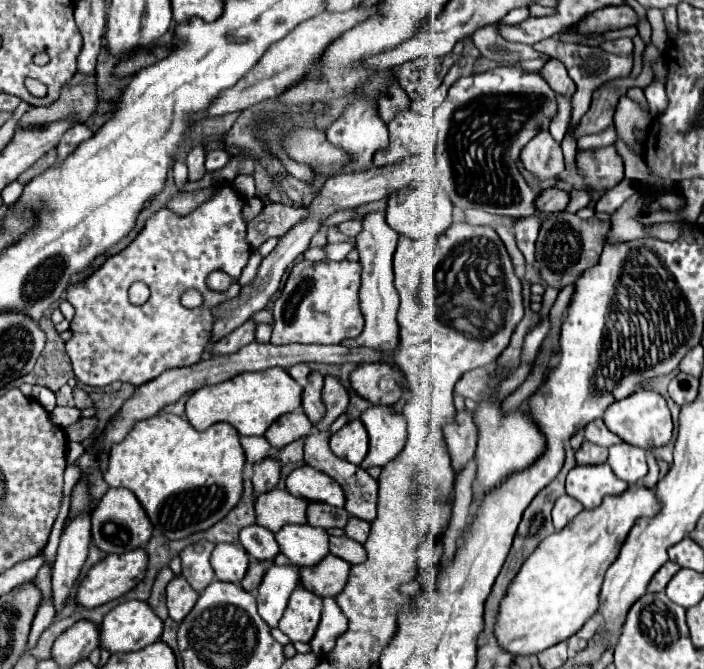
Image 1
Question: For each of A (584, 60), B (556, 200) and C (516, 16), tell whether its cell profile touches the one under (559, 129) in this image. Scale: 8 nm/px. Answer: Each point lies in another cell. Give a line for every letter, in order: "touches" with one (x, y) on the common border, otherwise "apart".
A: touches (571, 112)
B: apart
C: apart

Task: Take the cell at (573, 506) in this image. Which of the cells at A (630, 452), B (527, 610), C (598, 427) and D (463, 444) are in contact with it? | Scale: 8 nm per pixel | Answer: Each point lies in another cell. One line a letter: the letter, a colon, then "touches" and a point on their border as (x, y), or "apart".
A: apart
B: touches (570, 521)
C: apart
D: apart

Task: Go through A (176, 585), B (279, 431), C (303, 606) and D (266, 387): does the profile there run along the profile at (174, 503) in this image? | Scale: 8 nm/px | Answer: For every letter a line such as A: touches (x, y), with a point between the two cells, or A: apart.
A: apart
B: apart
C: apart
D: touches (212, 425)

